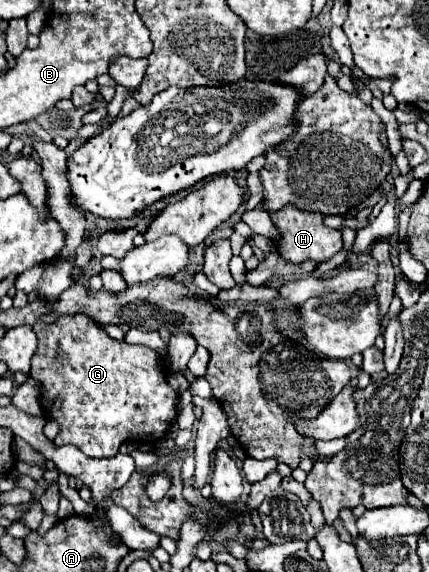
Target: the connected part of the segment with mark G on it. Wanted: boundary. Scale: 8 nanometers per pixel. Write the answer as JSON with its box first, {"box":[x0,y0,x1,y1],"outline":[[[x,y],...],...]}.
{"box":[29,314,179,458],"outline":[[[85,314],[61,316],[53,324],[33,328],[39,338],[39,348],[31,362],[29,376],[41,384],[41,408],[47,418],[57,420],[59,434],[53,440],[57,446],[73,444],[89,458],[109,458],[119,452],[123,442],[159,442],[177,420],[179,394],[169,386],[169,368],[159,352],[147,346],[131,346],[117,342]]]}

